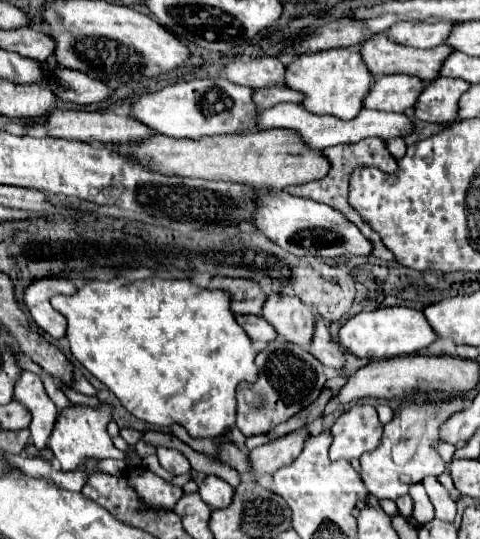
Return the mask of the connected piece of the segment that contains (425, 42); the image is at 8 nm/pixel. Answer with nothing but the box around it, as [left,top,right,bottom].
[389,22,457,48]

